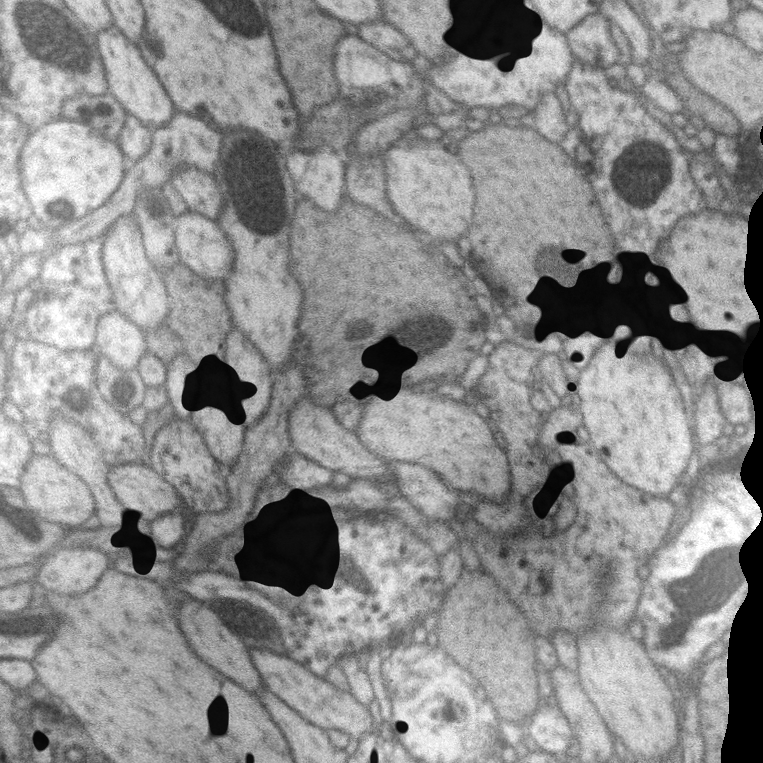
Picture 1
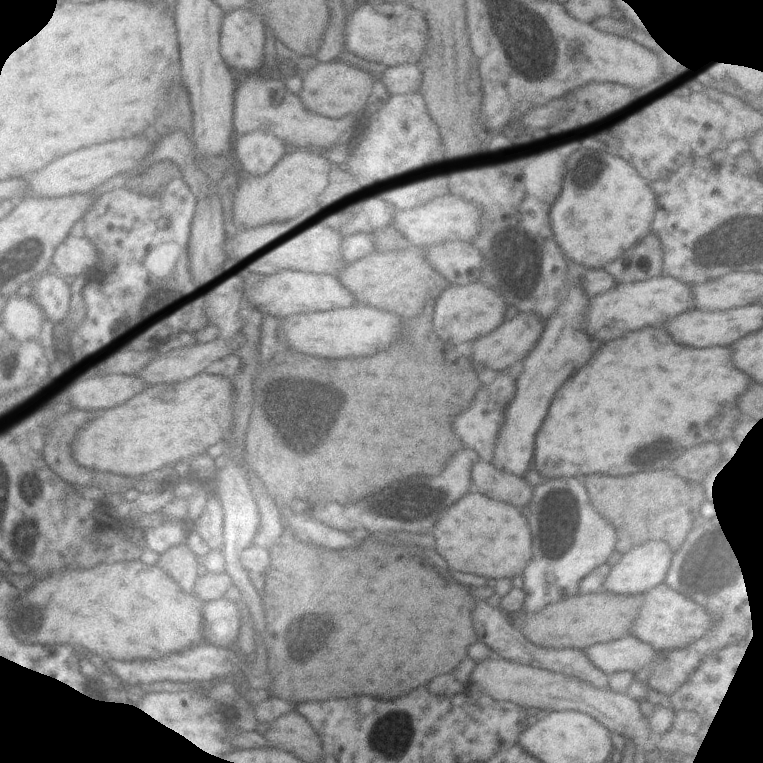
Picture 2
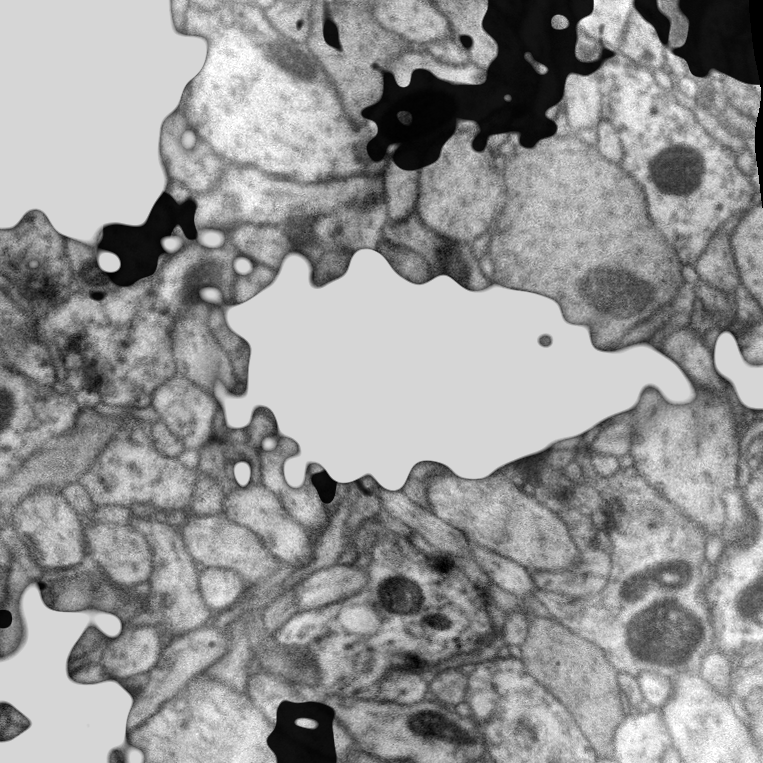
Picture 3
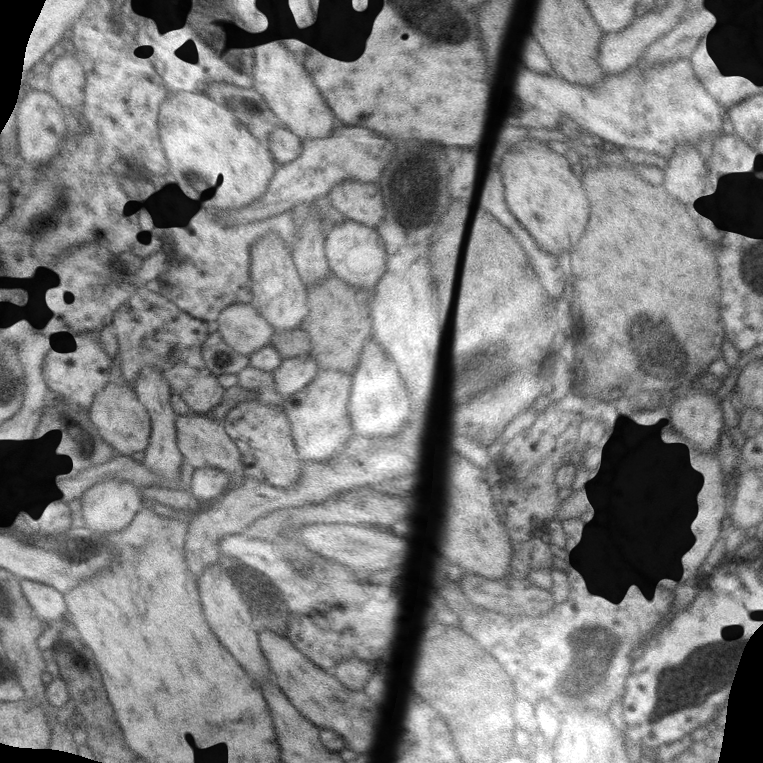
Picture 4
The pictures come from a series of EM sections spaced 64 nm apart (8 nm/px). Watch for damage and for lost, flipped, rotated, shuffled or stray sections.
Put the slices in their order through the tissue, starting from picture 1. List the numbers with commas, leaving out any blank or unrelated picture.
1, 4, 3, 2

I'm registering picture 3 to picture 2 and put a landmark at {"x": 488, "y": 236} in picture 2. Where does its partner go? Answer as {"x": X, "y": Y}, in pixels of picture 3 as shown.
{"x": 198, "y": 321}

